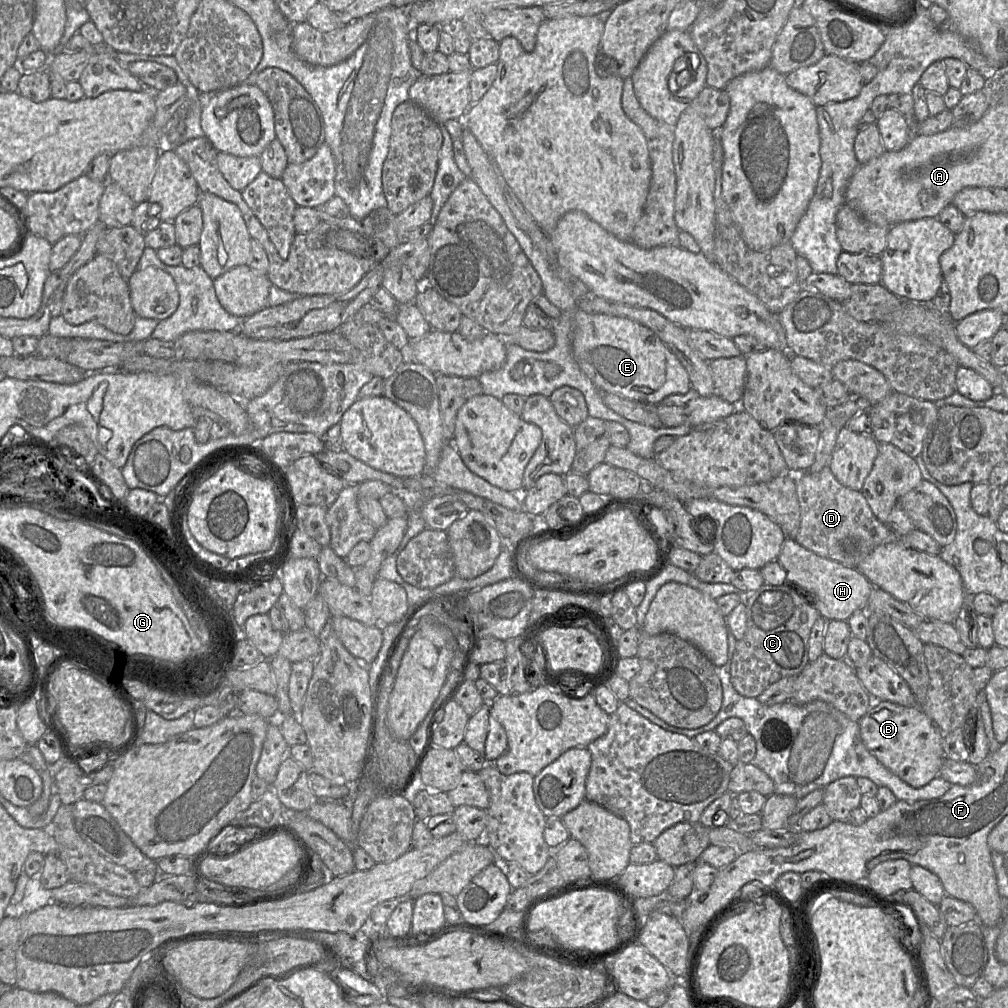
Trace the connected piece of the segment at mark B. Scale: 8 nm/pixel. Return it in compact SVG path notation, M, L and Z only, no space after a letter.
M874 699L872 708L859 720L859 727L861 740L867 750L911 787L923 787L939 775L946 758L942 747L944 735L918 706L906 707L890 701Z

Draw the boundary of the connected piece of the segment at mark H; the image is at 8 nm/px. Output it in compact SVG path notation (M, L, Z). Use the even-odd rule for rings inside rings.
M786 537L777 560L786 571L786 582L801 591L825 620L847 621L857 610L867 610L874 585L857 568L821 557Z

